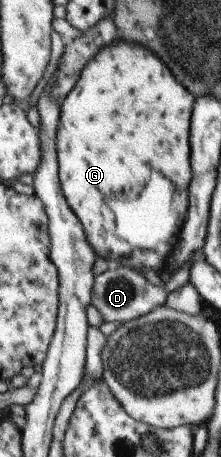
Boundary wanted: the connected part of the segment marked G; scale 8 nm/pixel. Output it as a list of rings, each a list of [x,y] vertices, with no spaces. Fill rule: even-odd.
[[[121,37],[118,42],[112,42],[107,47],[100,48],[96,56],[88,61],[84,70],[80,72],[80,78],[76,86],[68,92],[68,96],[60,103],[60,118],[58,118],[58,128],[56,128],[56,158],[65,199],[72,212],[76,214],[82,223],[84,234],[88,244],[94,248],[96,254],[105,258],[111,265],[128,266],[136,270],[154,270],[156,273],[164,272],[166,266],[172,260],[174,248],[180,240],[180,230],[188,212],[188,186],[192,182],[192,172],[190,172],[190,146],[188,146],[188,136],[190,136],[190,114],[192,114],[192,104],[195,98],[192,94],[182,88],[172,72],[168,72],[166,64],[158,58],[152,56],[150,50],[138,46],[138,44],[126,44],[127,39]]]

